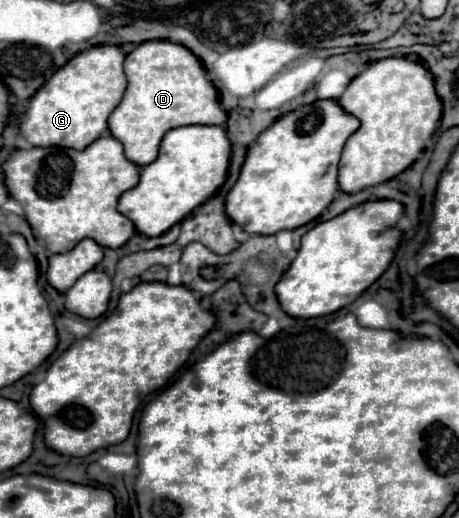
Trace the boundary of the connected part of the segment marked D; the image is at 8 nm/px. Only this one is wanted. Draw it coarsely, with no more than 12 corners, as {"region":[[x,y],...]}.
{"region":[[169,40],[127,54],[109,130],[137,166],[187,124],[221,126],[203,64]]}

